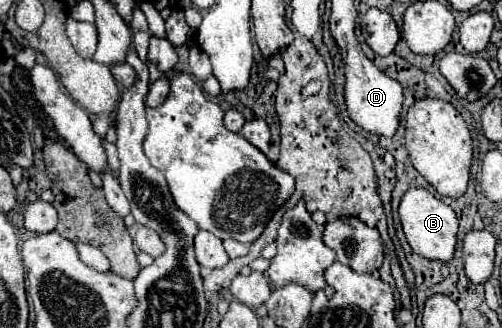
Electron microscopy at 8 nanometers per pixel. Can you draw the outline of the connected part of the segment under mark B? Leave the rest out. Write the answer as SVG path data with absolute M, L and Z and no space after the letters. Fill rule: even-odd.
M427 189L405 191L399 203L399 219L403 225L403 233L407 237L407 243L417 255L427 259L439 259L439 261L453 259L455 243L457 243L457 215L449 205L445 205L433 193L429 193Z

